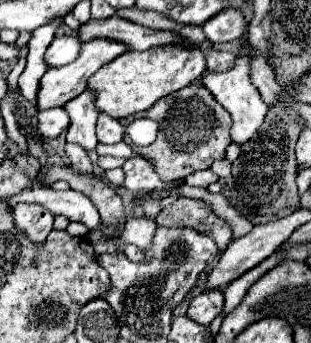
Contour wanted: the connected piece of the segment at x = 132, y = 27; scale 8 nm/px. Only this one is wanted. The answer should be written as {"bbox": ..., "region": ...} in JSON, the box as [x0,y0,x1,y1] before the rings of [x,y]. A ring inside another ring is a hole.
{"bbox":[78,16,190,50],"region":[[[110,16],[110,18],[102,18],[102,20],[88,20],[86,24],[82,24],[78,28],[78,36],[82,42],[94,40],[94,38],[122,42],[132,50],[148,50],[152,46],[176,44],[176,42],[190,44],[186,38],[182,38],[178,34],[152,30],[152,28],[140,26],[136,22],[124,20],[120,16]]]}

